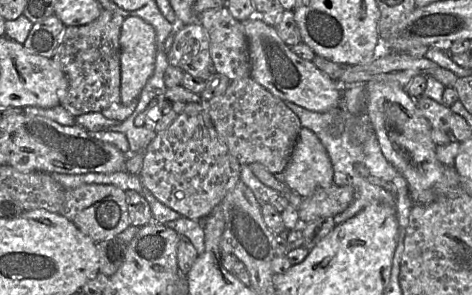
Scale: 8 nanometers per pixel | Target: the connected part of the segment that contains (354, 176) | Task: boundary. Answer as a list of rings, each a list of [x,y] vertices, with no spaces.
[[[290,101],[284,102],[297,115],[302,127],[311,130],[322,142],[333,166],[334,184],[350,185],[354,188],[354,199],[351,204],[343,212],[333,216],[336,225],[354,217],[372,202],[393,205],[396,210],[397,199],[404,197],[406,201],[406,196],[409,196],[407,181],[384,157],[376,134],[362,144],[355,144],[350,138],[350,118],[344,122],[343,112],[339,108],[322,113],[310,111]]]

